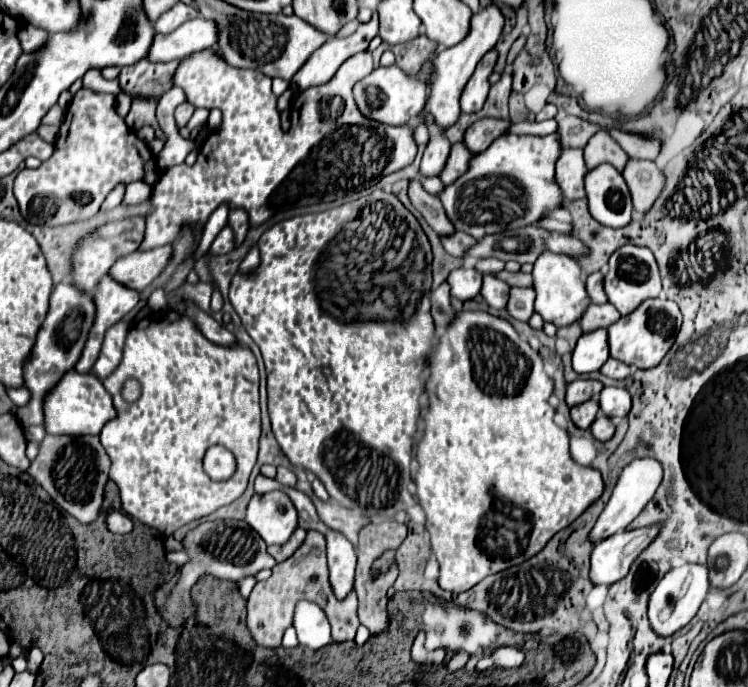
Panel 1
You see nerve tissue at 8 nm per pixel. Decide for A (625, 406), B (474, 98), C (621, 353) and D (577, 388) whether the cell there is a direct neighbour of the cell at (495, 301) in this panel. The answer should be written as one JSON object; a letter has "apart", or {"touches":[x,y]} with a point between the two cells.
{"A":"apart","B":"apart","C":"apart","D":"apart"}

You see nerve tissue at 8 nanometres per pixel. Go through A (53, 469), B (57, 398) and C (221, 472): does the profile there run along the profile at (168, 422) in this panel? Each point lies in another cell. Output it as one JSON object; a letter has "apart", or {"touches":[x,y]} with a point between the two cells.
{"A":{"touches":[107,455]},"B":{"touches":[113,405]},"C":{"touches":[229,451]}}

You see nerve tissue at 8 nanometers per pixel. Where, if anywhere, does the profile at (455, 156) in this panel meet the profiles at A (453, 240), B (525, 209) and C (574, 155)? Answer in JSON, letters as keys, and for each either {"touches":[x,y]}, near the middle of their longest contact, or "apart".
{"A":"apart","B":{"touches":[461,174]},"C":"apart"}

